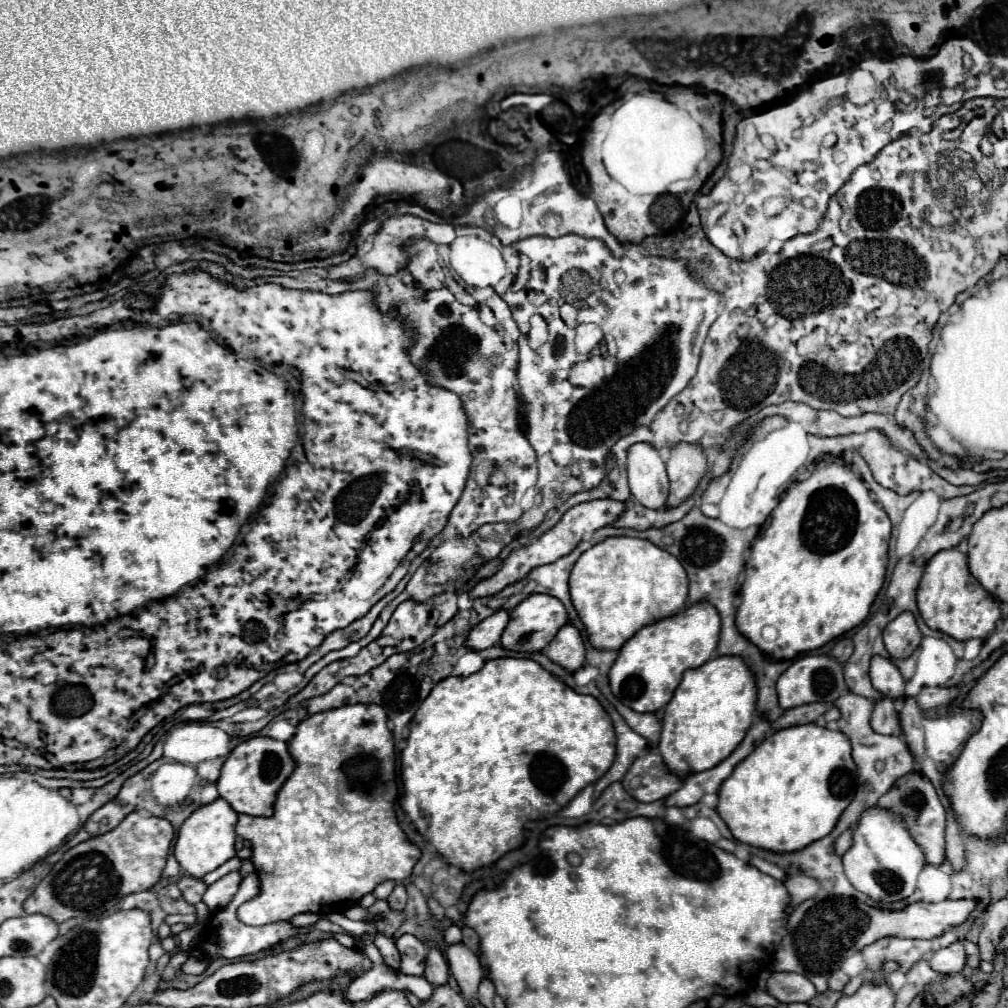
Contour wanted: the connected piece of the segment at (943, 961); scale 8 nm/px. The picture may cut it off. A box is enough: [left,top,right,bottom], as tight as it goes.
[929,941,965,975]

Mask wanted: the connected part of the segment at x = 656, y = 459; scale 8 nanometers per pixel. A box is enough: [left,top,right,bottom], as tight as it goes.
[627,443,669,509]

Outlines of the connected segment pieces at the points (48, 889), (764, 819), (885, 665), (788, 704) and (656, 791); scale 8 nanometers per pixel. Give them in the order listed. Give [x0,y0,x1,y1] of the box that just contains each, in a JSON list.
[[23,813,175,923],[717,723,857,853],[869,655,905,699],[777,655,847,709],[623,751,683,803]]

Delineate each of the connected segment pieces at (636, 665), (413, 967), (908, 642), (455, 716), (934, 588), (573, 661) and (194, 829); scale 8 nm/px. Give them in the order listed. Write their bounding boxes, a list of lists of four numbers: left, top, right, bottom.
[[609,601,721,713],[395,935,429,975],[883,613,923,659],[401,659,615,873],[917,549,1001,641],[543,625,585,671],[173,797,239,879]]

